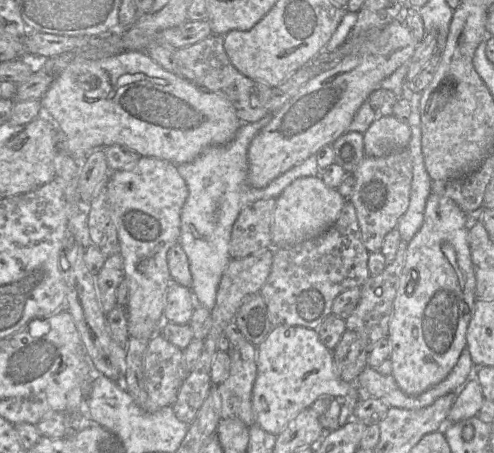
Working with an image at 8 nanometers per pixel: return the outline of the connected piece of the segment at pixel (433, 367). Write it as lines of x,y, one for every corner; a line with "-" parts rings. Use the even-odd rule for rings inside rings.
432,193
426,203
424,222
408,243
388,333
392,376
408,396
418,396
445,380
462,351
467,348
466,333
477,300
475,269
467,238
468,229
467,213
450,198

